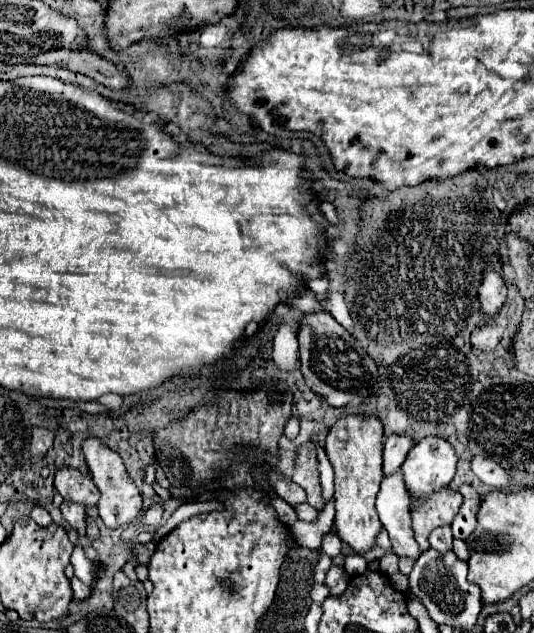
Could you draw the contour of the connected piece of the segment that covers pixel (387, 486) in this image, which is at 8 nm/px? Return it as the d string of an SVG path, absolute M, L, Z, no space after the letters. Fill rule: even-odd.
M401 469L383 477L377 495L377 513L383 527L389 531L393 551L399 557L405 555L417 559L421 555L421 549L413 537L409 521L409 493Z

